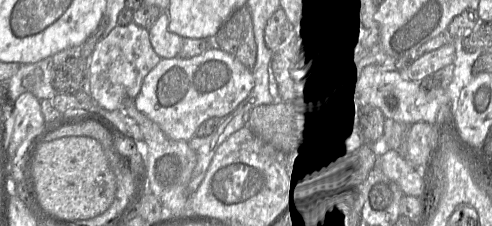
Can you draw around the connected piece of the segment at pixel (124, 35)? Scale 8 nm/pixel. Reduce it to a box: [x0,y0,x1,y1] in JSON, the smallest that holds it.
[88,22,160,111]

